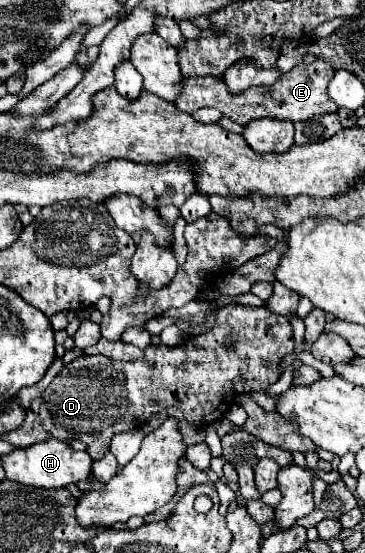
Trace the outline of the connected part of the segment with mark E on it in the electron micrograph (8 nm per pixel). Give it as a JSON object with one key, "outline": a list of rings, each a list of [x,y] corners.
{"outline":[[[316,59],[310,65],[298,65],[290,73],[282,75],[272,87],[262,87],[262,89],[248,89],[246,93],[232,95],[222,79],[216,77],[184,77],[182,79],[182,97],[174,101],[174,107],[182,113],[194,113],[196,109],[202,107],[214,107],[222,115],[230,117],[236,123],[248,125],[254,119],[262,117],[272,117],[272,119],[288,119],[288,121],[304,121],[314,115],[324,115],[324,113],[336,113],[338,105],[330,101],[330,95],[326,93],[326,85],[330,83],[330,77],[334,77],[334,69],[326,63]]]}

